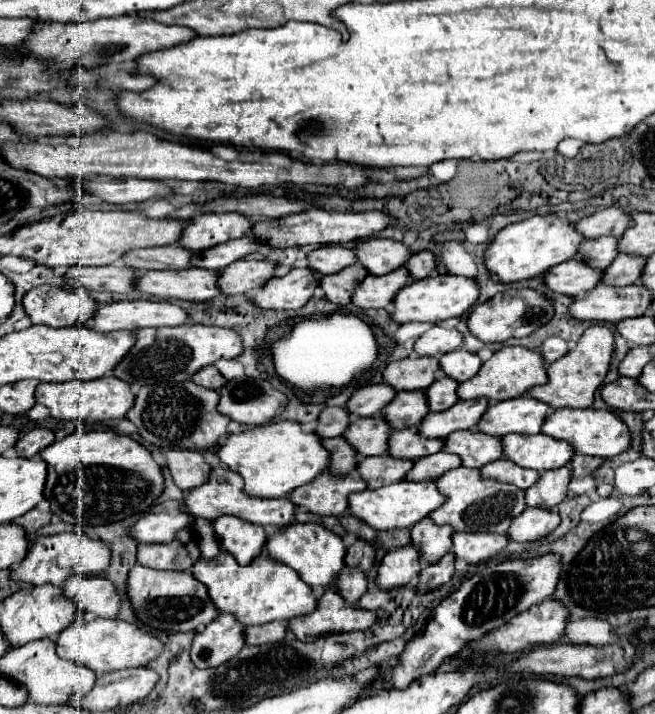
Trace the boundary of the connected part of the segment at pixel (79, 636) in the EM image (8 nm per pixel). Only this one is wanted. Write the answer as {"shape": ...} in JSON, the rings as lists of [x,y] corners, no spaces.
{"shape":[[[94,619],[90,623],[76,621],[68,625],[56,639],[56,653],[60,655],[60,659],[80,663],[96,675],[102,675],[108,671],[148,665],[162,653],[162,643],[132,623],[118,619]]]}

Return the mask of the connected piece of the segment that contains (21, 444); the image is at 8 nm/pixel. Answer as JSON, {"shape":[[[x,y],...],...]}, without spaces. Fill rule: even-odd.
{"shape":[[[32,429],[32,431],[24,433],[22,437],[18,437],[14,451],[16,451],[18,457],[30,459],[30,457],[38,455],[50,443],[54,443],[54,433],[50,429]]]}

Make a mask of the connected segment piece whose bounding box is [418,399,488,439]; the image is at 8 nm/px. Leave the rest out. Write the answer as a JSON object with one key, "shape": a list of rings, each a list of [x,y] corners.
{"shape":[[[472,399],[472,401],[458,401],[454,407],[442,413],[428,413],[422,423],[418,425],[418,433],[428,439],[444,439],[454,431],[472,429],[482,413],[486,411],[486,399]]]}

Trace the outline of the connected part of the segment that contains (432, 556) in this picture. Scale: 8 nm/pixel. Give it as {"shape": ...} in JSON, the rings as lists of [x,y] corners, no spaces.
{"shape":[[[426,517],[412,527],[412,547],[420,553],[422,563],[434,565],[452,549],[452,527],[436,525]]]}

